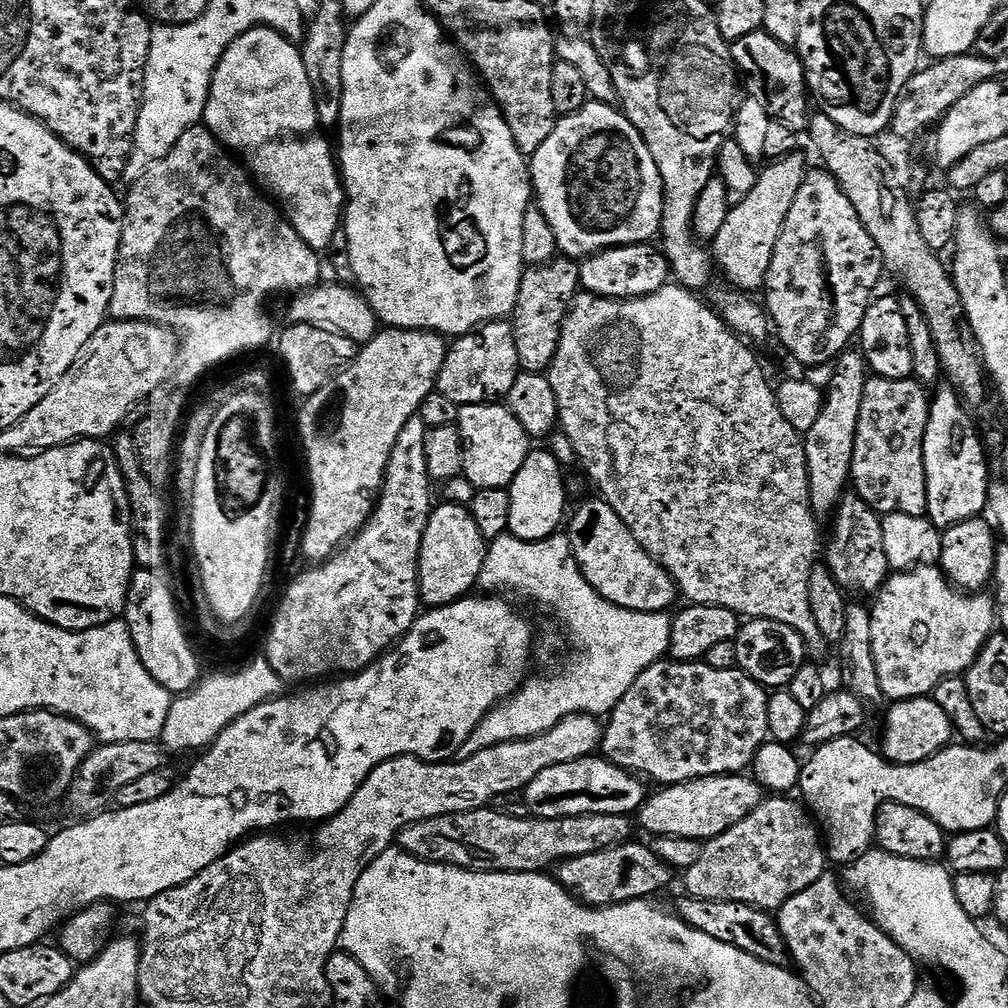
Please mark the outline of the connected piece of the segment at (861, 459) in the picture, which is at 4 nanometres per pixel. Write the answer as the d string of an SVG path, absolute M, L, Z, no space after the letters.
M873 375L864 388L854 438L851 483L855 495L878 514L897 512L924 516L928 511L924 435L930 396L924 392L927 392L925 385L915 379L891 380L877 375Z

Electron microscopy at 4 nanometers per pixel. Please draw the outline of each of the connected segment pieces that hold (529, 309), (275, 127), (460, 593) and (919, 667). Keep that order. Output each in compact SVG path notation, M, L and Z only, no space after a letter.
M563 254L557 255L549 264L538 264L525 271L520 279L518 302L510 317L514 346L518 346L518 358L523 371L547 373L554 362L554 354L558 354L558 342L568 309L580 291L579 263Z
M267 26L252 28L246 34L234 38L222 54L212 75L212 95L206 102L203 127L216 135L216 139L231 150L246 165L255 183L282 209L294 226L298 238L306 242L318 254L335 242L342 228L346 207L346 193L342 177L334 159L334 148L323 136L320 116L316 113L314 90L302 66L299 47L276 29Z
M441 503L433 507L428 517L420 547L420 598L429 609L462 600L477 587L486 551L484 535L471 511L460 503Z
M928 562L907 570L896 570L889 575L888 579L884 582L883 588L875 593L874 600L876 600L876 605L872 604L870 608L872 613L870 625L871 637L873 639L874 666L877 668L883 695L887 697L889 701L913 700L915 696L928 696L929 694L935 693L937 686L944 680L956 678L961 674L967 673L972 663L976 661L978 653L984 649L985 642L994 635L998 628L996 601L991 595L984 595L988 594L969 594L963 590L957 590L939 567L933 566Z

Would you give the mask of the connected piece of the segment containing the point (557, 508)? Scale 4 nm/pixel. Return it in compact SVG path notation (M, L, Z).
M529 451L522 470L512 480L508 488L510 494L510 522L508 532L519 540L545 540L547 536L557 535L560 523L566 520L564 503L570 500L566 491L566 472L560 469L552 452Z

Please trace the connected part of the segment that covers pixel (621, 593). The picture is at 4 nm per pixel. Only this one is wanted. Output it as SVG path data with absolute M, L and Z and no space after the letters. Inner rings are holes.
M602 498L596 500L585 499L580 509L576 513L571 513L570 523L566 528L568 541L572 543L572 553L590 586L602 594L610 602L622 606L626 610L635 612L668 612L671 604L678 600L678 589L675 580L654 557L636 541L634 534L618 518L618 514Z

